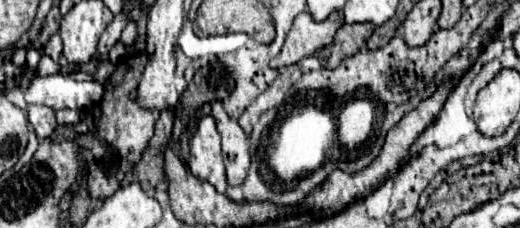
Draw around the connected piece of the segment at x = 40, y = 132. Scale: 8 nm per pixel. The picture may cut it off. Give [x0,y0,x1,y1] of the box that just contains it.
[26,105,57,140]

